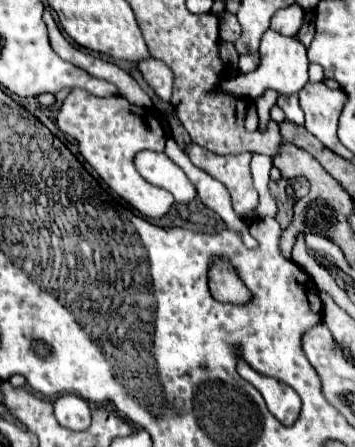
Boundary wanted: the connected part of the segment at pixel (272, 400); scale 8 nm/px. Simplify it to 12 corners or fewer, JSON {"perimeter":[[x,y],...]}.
{"perimeter":[[238,362],[238,374],[256,384],[268,410],[286,426],[300,414],[300,396],[284,382]]}

